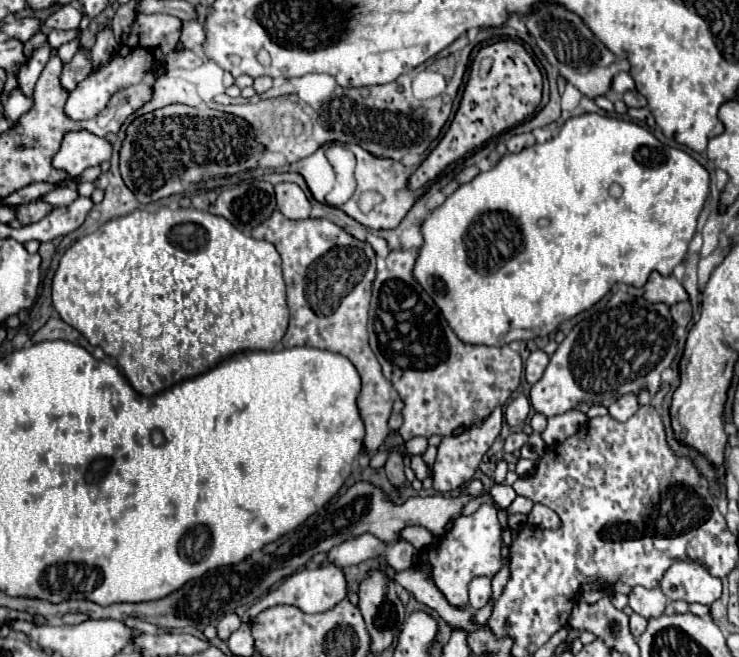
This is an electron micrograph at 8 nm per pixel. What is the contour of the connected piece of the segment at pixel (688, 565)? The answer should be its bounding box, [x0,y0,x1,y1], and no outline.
[661,562,723,604]

